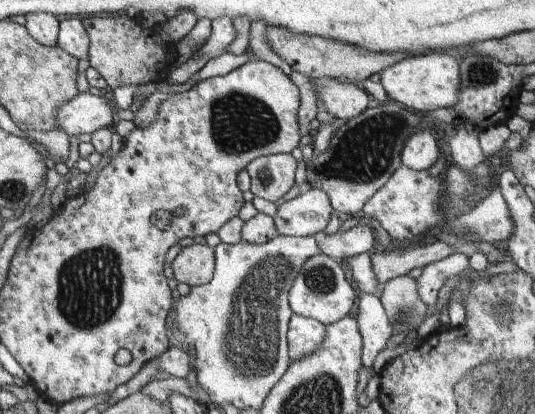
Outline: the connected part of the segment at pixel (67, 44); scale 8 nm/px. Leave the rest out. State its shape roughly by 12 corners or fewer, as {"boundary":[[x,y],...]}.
{"boundary":[[76,16],[59,22],[58,46],[78,60],[90,39]]}

